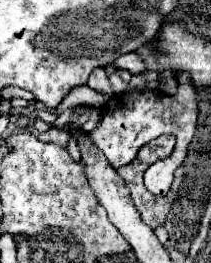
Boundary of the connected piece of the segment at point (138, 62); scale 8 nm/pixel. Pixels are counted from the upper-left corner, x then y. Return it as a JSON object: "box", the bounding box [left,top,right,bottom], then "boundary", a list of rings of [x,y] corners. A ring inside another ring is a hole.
{"box":[115,53,145,75],"boundary":[[[127,53],[127,55],[121,55],[121,59],[115,61],[117,69],[127,69],[131,75],[141,75],[145,73],[145,61],[137,55],[137,53]]]}

